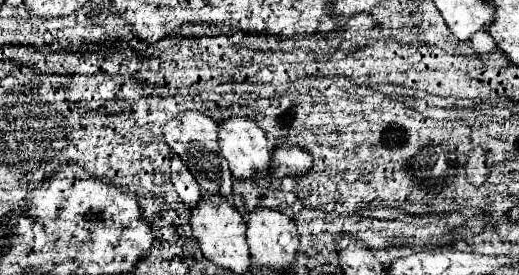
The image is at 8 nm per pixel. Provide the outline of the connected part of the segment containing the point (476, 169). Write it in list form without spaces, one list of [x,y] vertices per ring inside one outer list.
[[[476,146],[472,152],[468,152],[468,164],[466,164],[466,176],[471,184],[480,187],[490,176],[488,164],[486,164],[486,150]]]

